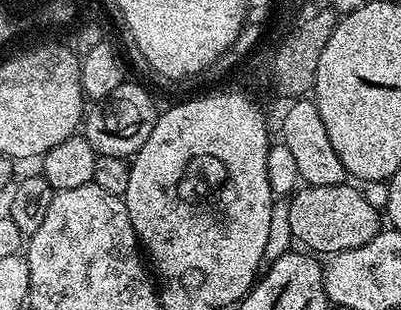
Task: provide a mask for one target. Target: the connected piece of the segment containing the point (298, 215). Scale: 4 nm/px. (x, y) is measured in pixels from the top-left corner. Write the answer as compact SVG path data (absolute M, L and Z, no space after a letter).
M350 182L341 185L321 185L320 187L300 186L289 199L289 226L296 244L302 245L308 252L318 253L323 257L330 257L339 251L357 249L379 234L381 230L381 211L374 207L357 188L351 187Z

